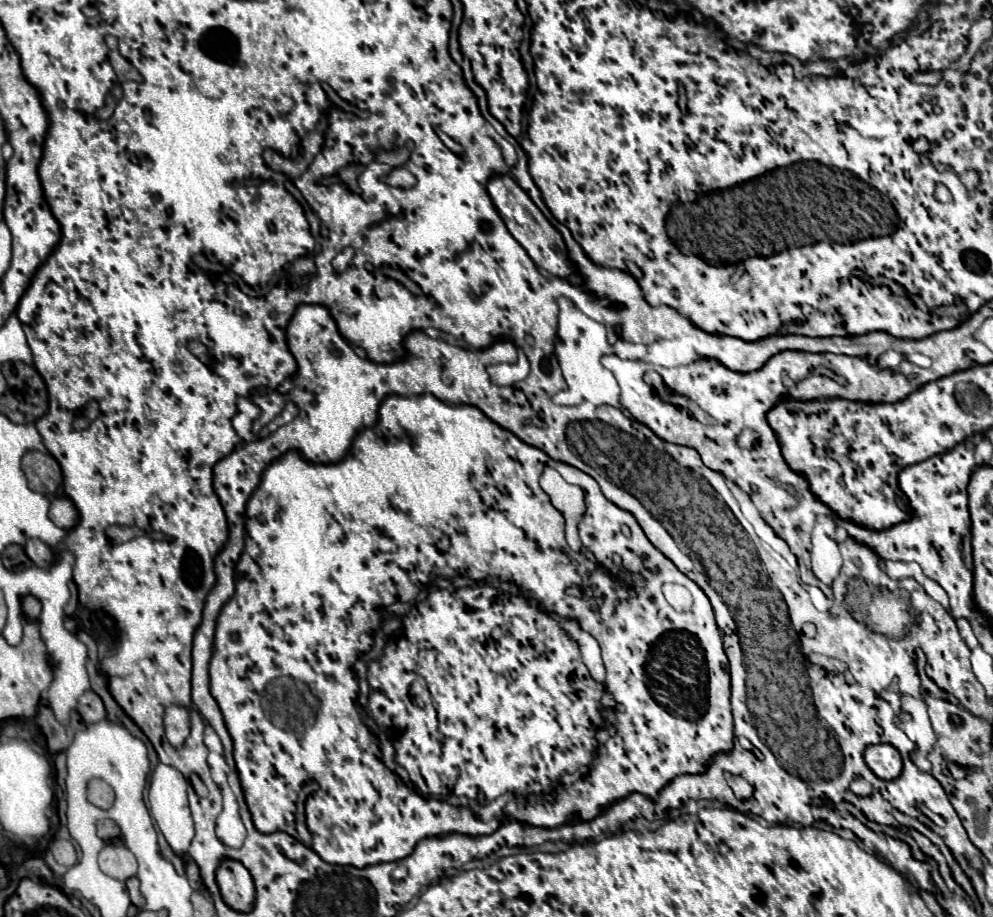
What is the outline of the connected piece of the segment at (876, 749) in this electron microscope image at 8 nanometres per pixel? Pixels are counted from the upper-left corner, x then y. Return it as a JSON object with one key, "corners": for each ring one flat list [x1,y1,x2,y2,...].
{"corners":[[888,743,868,745,864,751,864,759,866,759,866,765,880,779,890,781,902,773,902,757,900,757,898,749]]}

